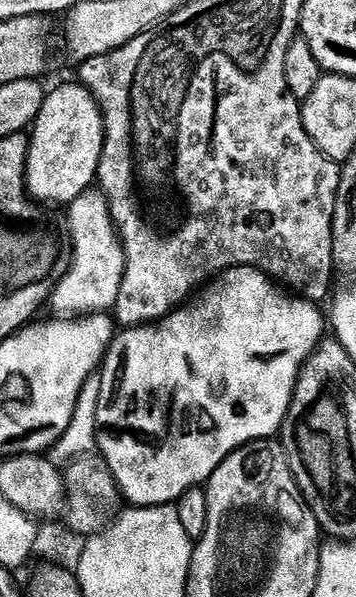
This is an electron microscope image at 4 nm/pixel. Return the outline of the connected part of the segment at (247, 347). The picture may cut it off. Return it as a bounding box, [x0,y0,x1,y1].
[103,268,327,508]

